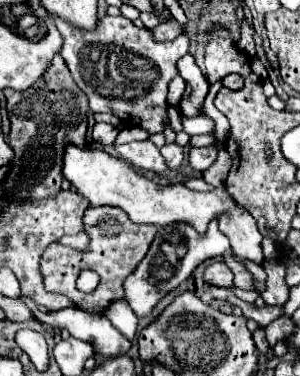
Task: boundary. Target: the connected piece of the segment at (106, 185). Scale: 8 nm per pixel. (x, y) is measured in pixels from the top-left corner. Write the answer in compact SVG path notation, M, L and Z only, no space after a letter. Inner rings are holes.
M66 146L62 156L62 176L90 202L90 206L122 208L136 224L166 226L170 222L186 222L192 224L198 232L206 232L208 222L232 206L224 186L214 188L212 192L196 192L184 184L160 186L138 174L126 160L114 158L108 152L92 146Z

